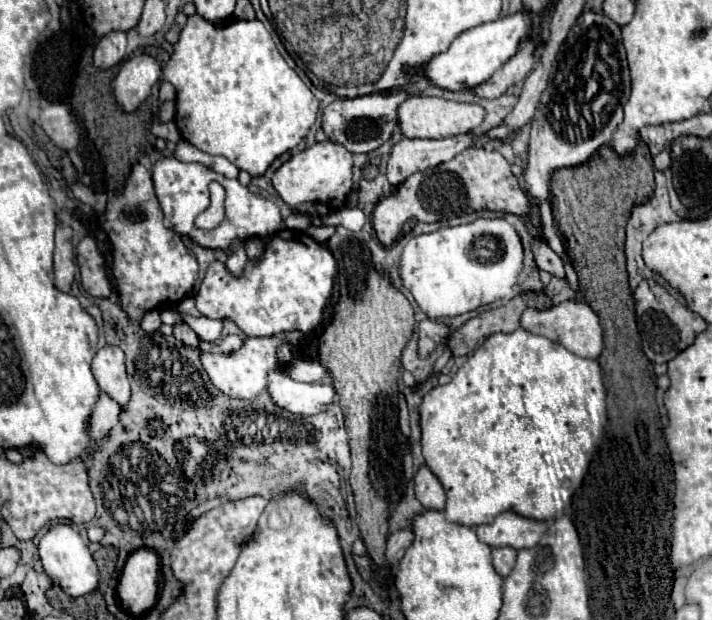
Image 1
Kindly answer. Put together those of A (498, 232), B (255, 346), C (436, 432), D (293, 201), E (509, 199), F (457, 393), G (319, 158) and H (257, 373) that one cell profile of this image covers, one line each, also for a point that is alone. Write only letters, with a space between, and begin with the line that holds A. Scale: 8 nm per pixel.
A
B H
C F
D G
E

